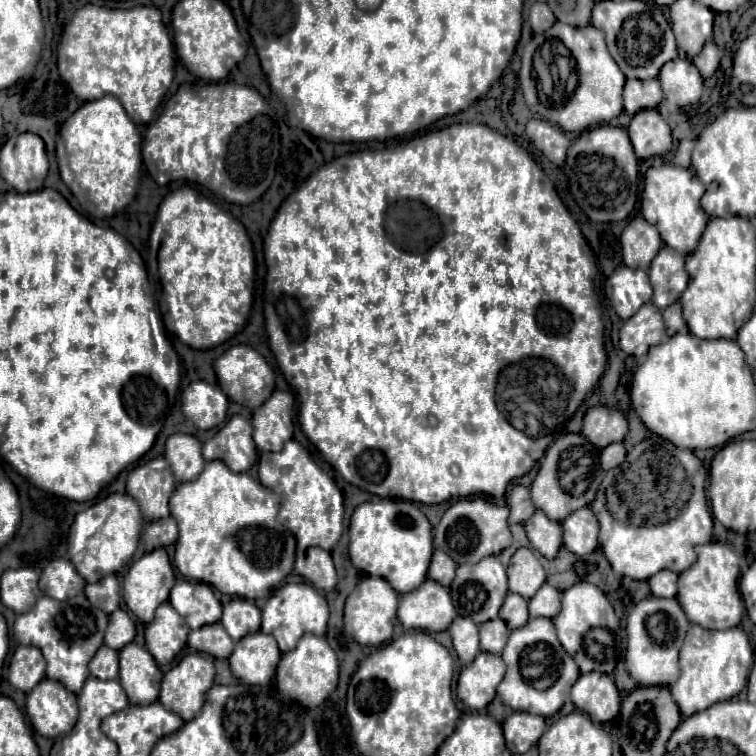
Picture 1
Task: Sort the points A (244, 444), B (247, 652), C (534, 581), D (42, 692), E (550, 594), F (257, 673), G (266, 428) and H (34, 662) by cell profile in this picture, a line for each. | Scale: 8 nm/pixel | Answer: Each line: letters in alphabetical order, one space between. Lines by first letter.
A
B F
C
D
E
G
H

